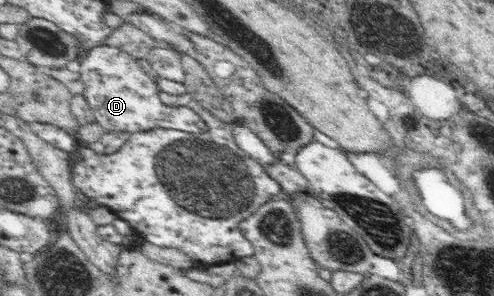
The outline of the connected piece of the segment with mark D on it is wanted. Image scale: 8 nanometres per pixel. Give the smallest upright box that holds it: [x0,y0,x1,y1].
[80,43,208,134]

